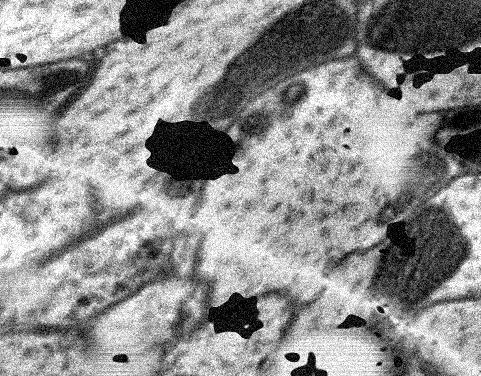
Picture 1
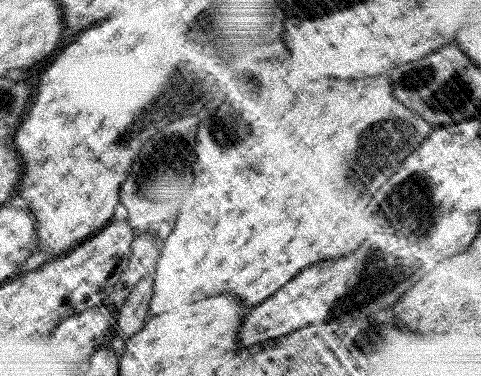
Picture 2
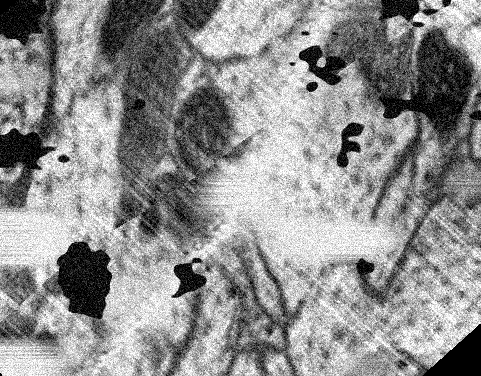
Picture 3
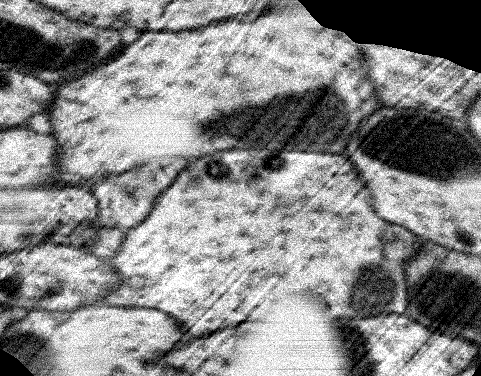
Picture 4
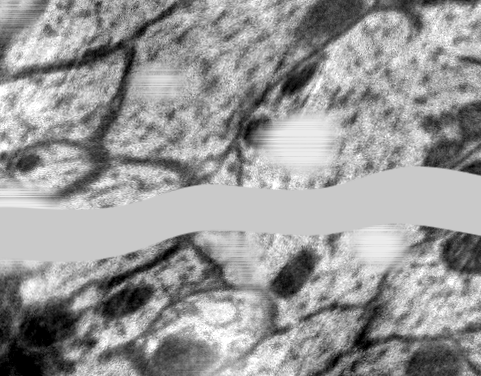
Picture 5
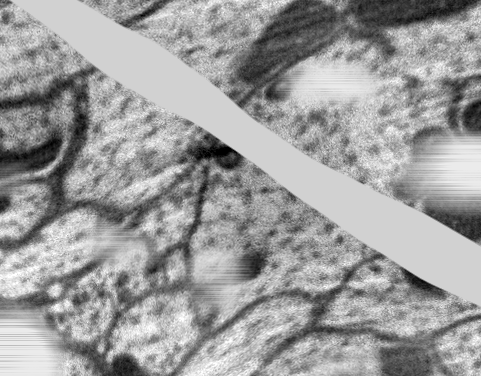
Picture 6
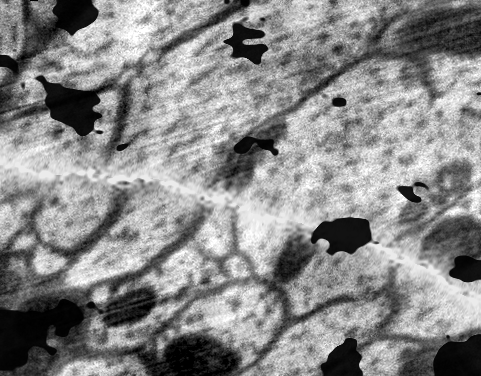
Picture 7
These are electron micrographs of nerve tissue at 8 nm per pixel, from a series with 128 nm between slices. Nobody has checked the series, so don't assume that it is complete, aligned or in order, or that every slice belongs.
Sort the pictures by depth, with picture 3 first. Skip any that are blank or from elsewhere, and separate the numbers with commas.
3, 2, 1, 4, 6, 5, 7

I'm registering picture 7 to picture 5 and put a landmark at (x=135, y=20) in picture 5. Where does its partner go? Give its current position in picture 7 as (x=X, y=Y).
(x=114, y=65)

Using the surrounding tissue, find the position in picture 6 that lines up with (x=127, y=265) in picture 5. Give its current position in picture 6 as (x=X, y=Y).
(x=92, y=256)

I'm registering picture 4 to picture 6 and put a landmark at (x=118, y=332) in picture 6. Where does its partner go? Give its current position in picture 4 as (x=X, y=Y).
(x=31, y=256)

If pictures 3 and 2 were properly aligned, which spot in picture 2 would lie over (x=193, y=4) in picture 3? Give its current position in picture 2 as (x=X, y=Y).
(x=300, y=1)

